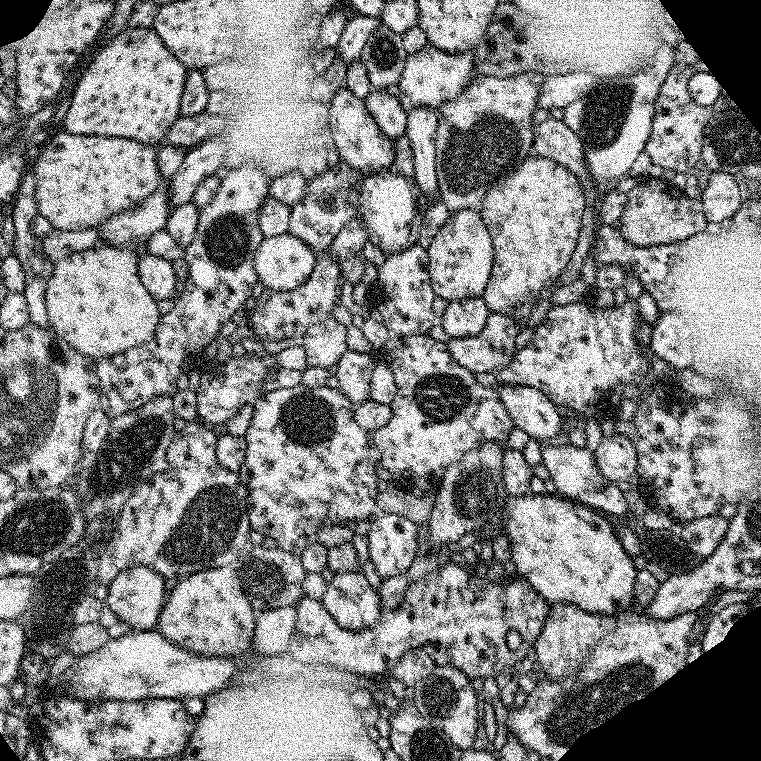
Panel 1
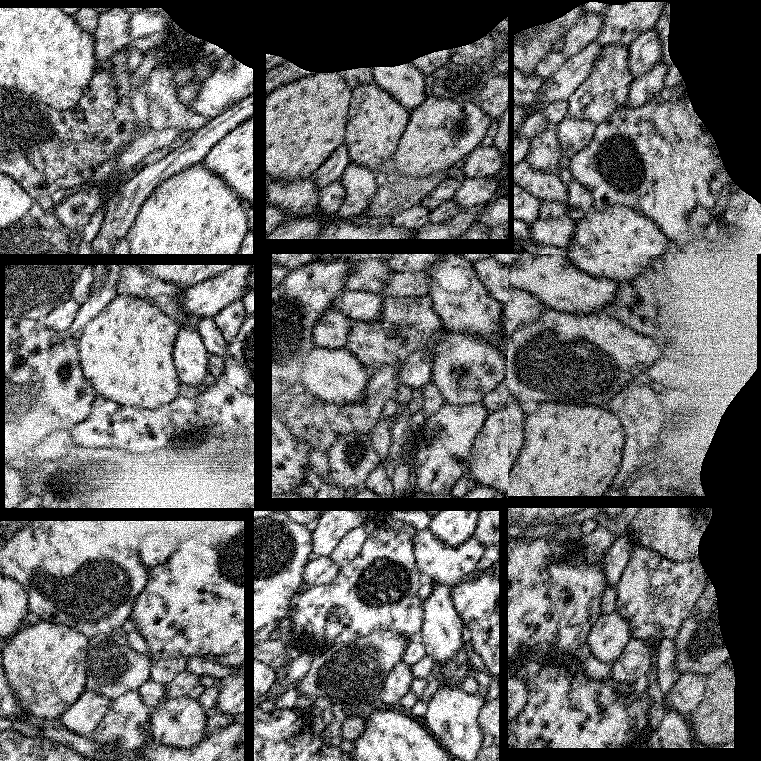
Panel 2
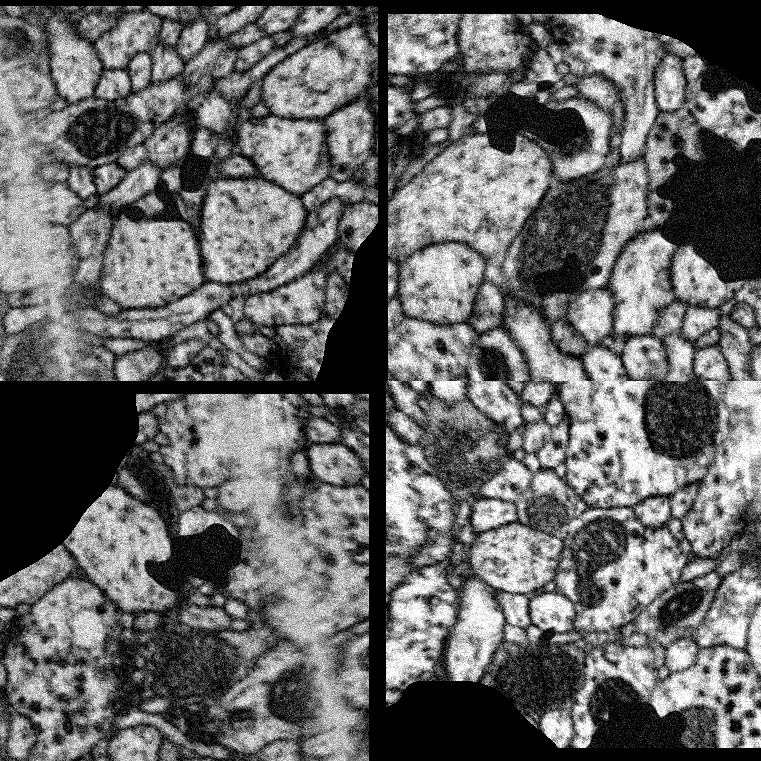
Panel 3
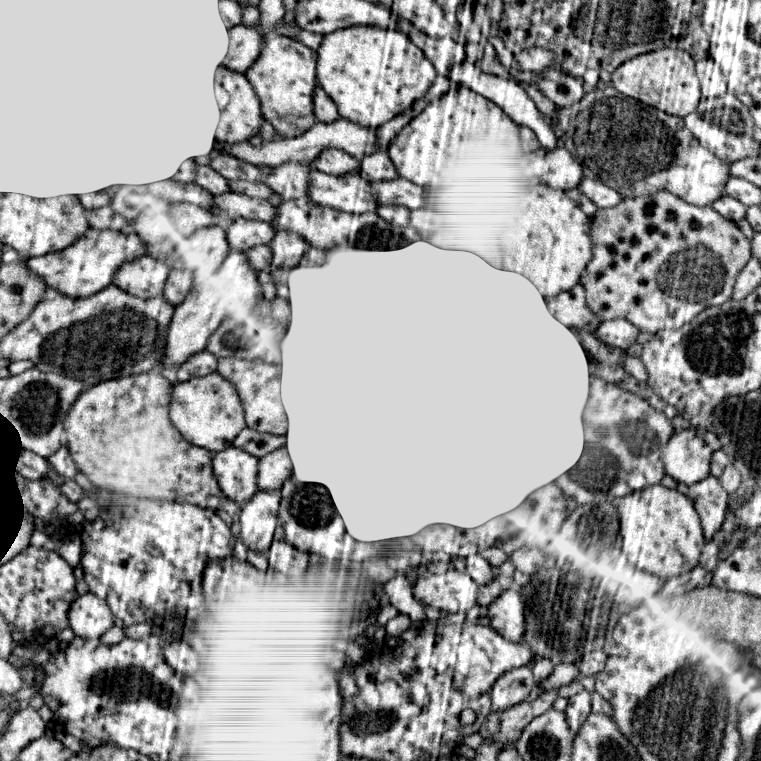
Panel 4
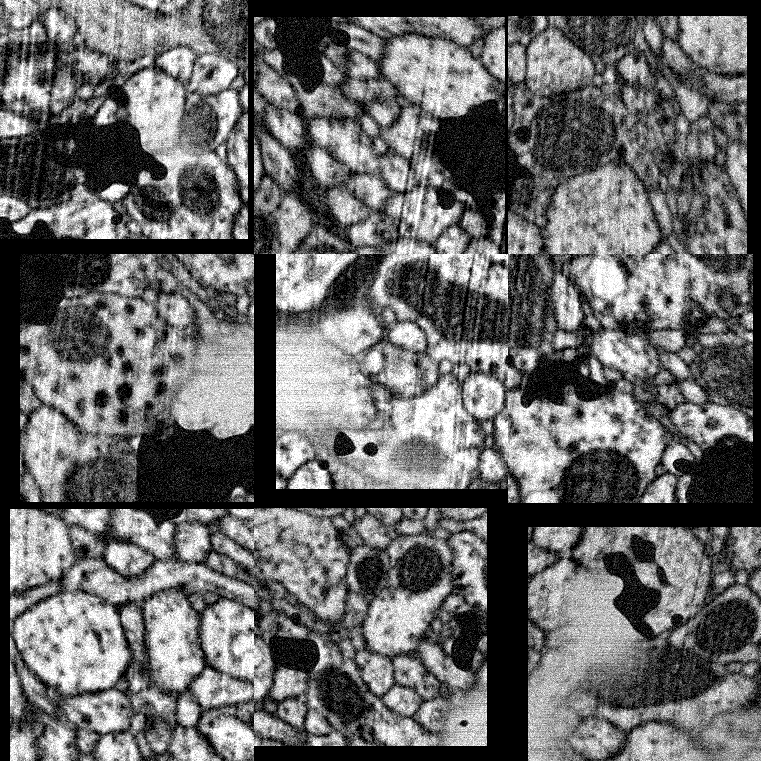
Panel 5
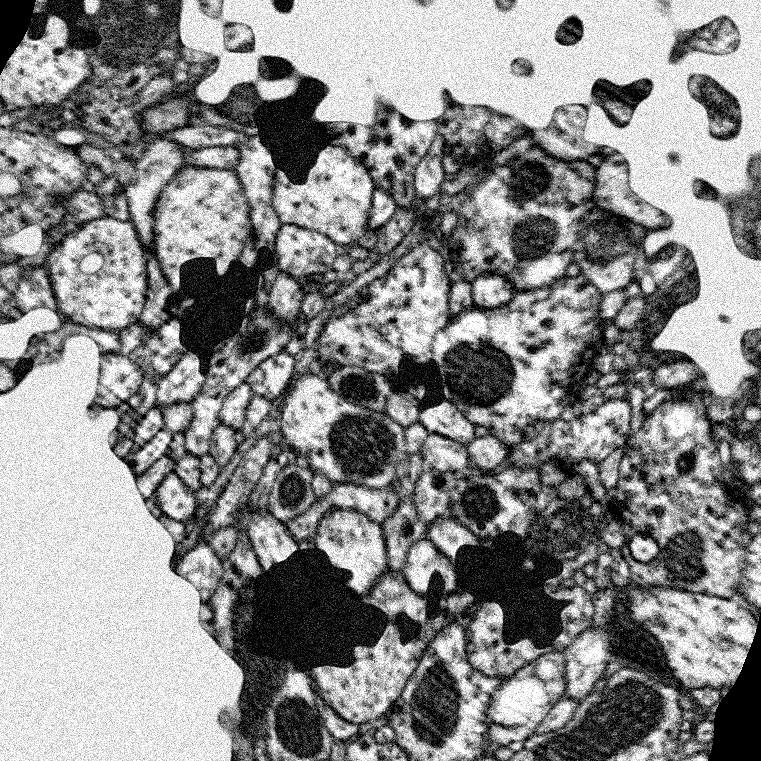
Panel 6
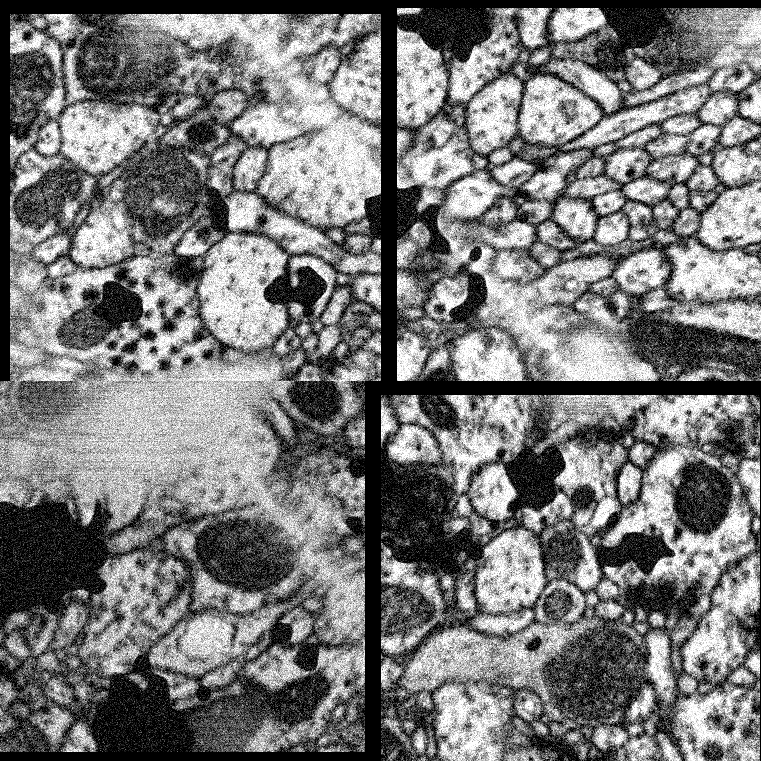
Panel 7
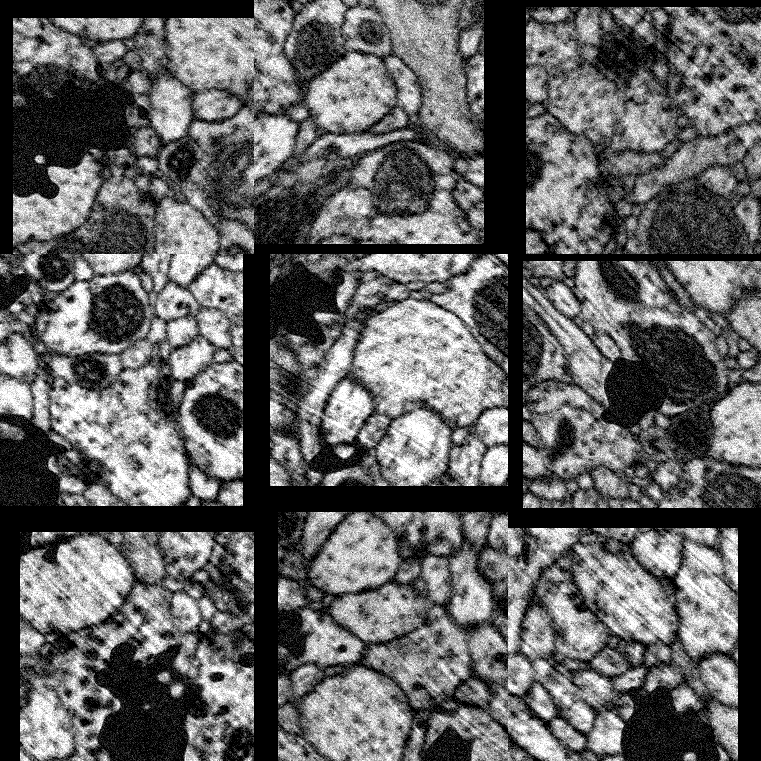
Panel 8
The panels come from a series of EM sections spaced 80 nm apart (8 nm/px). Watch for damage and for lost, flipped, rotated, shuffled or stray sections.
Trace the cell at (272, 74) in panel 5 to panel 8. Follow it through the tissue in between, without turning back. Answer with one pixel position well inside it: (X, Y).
(609, 738)

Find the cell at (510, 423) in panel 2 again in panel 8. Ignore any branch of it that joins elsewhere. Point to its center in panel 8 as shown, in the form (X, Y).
(414, 452)

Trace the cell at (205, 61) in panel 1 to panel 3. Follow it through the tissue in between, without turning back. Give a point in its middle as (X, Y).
(289, 153)

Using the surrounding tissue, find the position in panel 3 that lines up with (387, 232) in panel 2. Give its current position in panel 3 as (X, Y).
(200, 75)

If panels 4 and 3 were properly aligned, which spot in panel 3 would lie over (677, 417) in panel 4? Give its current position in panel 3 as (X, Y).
(588, 634)

